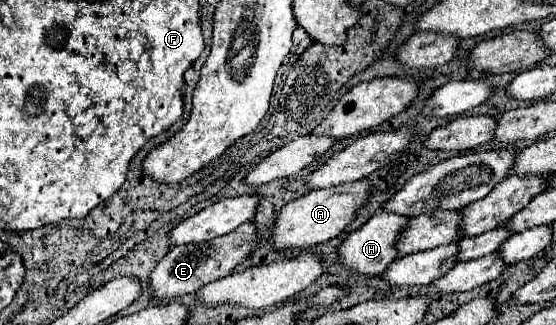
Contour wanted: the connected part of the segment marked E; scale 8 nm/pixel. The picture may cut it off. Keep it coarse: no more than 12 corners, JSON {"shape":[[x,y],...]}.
{"shape":[[255,225],[173,247],[149,273],[151,299],[175,299],[233,273]]}

